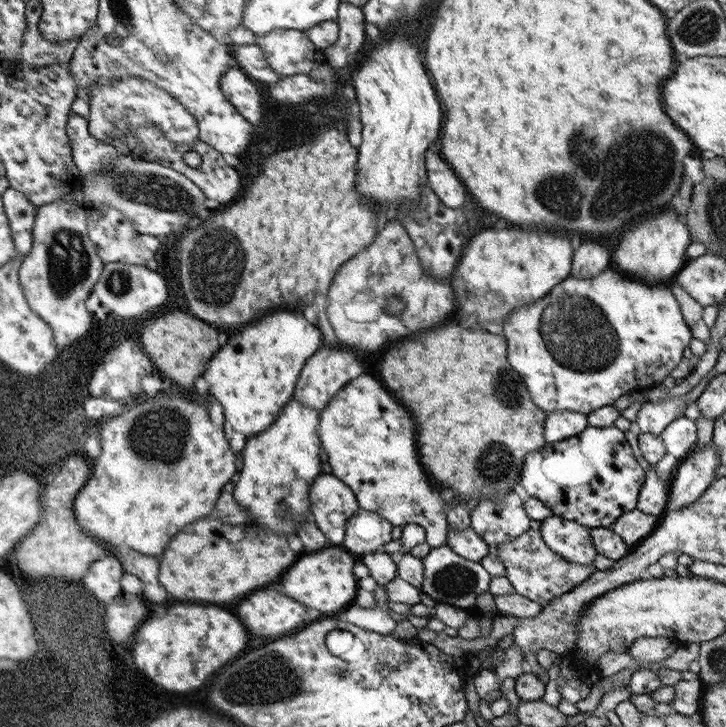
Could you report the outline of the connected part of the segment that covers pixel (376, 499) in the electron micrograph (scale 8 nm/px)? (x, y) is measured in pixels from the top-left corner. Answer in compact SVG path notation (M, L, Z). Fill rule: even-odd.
M362 372L340 388L318 414L318 439L327 454L331 474L353 492L359 508L368 510L390 522L392 526L414 523L425 531L425 543L430 548L447 546L448 525L444 514L447 504L439 497L439 489L431 482L419 456L415 454L415 430L407 410L399 406L383 388L377 376Z

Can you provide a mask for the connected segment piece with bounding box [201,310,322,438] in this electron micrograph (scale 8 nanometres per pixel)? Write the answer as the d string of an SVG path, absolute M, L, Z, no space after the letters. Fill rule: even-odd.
M273 310L271 314L263 314L263 318L257 318L255 322L239 328L233 336L229 336L227 344L233 346L221 346L217 354L213 354L206 362L201 375L208 384L207 394L219 402L223 416L233 432L241 432L246 438L253 437L275 420L283 405L292 398L294 384L303 363L311 354L315 354L321 342L319 329L311 326L297 310Z

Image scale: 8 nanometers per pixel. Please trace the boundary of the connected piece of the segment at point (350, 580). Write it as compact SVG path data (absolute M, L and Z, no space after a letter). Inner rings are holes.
M329 546L315 552L304 552L298 555L283 572L281 590L285 596L305 604L307 608L331 614L329 618L334 618L353 604L358 587L356 578L351 573L351 568L357 560L350 552L338 546Z

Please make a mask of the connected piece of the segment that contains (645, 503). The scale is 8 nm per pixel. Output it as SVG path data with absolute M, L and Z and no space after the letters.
M650 465L644 473L645 478L638 492L636 508L644 514L661 517L664 513L667 499L664 484L657 477L654 465Z

